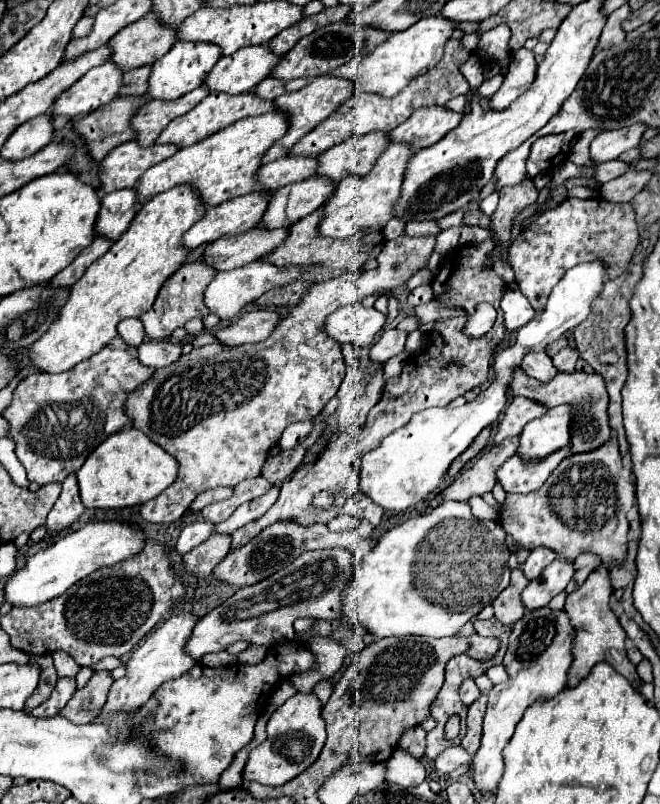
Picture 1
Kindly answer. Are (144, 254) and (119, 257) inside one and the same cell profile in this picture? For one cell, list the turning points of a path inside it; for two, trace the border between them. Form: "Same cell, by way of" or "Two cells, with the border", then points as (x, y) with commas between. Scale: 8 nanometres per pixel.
Same cell, by way of (145, 249)

